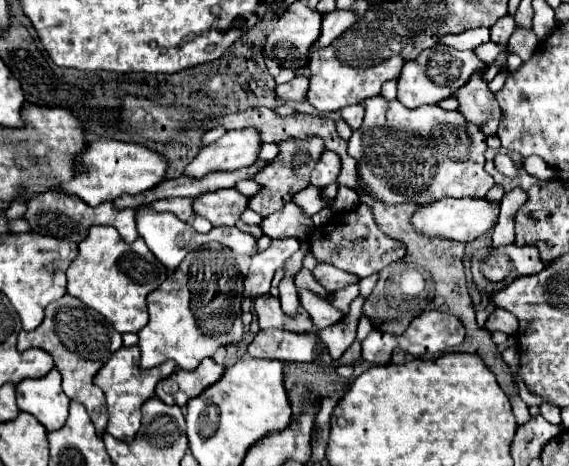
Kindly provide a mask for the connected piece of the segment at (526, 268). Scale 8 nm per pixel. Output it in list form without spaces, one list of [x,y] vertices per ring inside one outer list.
[[[507,245],[507,247],[499,247],[497,251],[507,251],[513,261],[511,281],[515,281],[517,277],[523,277],[523,275],[535,275],[545,267],[543,261],[539,259],[539,249],[535,249],[531,245],[527,245],[527,247]]]

